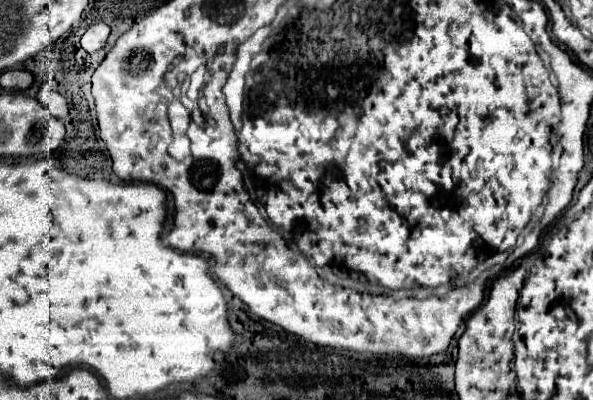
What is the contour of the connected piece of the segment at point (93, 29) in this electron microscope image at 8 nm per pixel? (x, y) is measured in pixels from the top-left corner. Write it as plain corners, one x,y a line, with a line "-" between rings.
95,23
91,25
85,35
81,37
81,47
87,51
87,53
93,53
93,51
99,51
105,47
107,43
107,37
109,37
109,25
105,23

